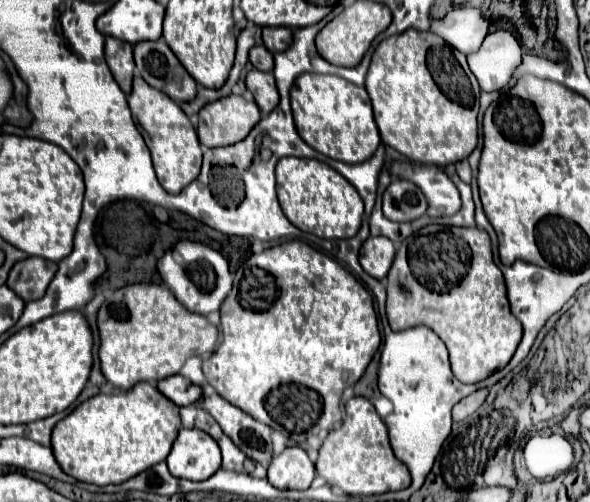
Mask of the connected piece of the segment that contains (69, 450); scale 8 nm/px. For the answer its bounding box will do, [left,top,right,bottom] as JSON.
[52,382,180,484]

